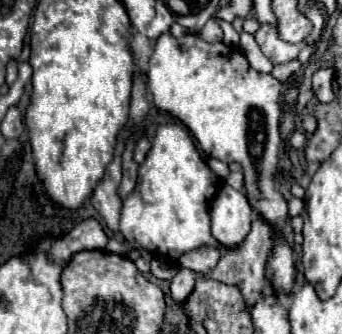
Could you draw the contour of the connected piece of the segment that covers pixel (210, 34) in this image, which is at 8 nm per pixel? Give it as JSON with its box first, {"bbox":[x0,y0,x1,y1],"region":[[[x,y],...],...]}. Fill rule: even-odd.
{"bbox":[199,18,223,42],"region":[[[211,18],[211,20],[203,26],[203,30],[199,32],[199,36],[201,36],[205,42],[219,42],[219,40],[223,38],[223,30],[221,30],[219,22],[217,22],[215,18]]]}

